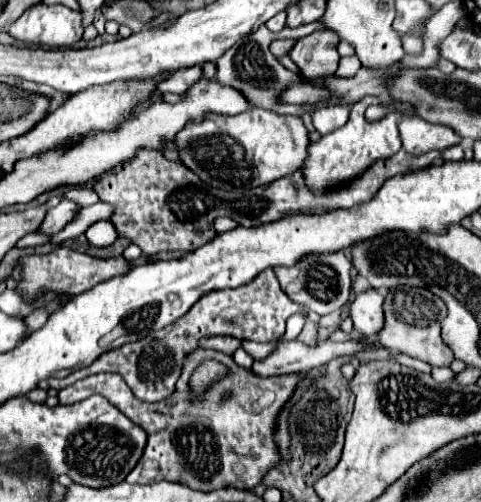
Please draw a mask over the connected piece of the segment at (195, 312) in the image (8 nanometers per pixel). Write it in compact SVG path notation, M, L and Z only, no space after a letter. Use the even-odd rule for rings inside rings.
M271 268L261 272L257 280L251 280L249 284L241 288L221 290L221 292L209 292L209 296L201 296L197 304L181 318L169 324L169 328L163 328L161 332L153 332L153 336L123 344L121 348L105 352L105 356L99 356L89 368L77 370L61 380L41 380L41 388L65 388L85 376L97 374L97 372L119 372L133 394L143 402L161 402L169 398L175 392L175 382L181 374L183 360L189 352L193 352L199 344L199 338L203 336L233 336L241 340L253 340L253 342L277 342L285 334L285 320L293 316L295 312L303 312L305 308L301 304L295 304L281 292L277 276Z

